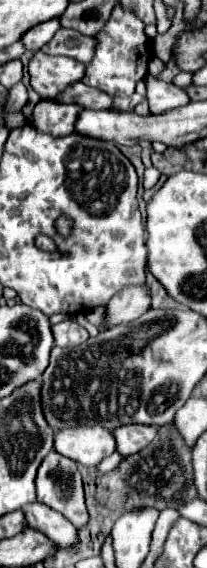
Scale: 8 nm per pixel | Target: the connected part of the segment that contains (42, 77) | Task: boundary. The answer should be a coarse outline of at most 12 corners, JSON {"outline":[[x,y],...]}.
{"outline":[[36,52],[30,86],[56,100],[62,88],[82,78],[74,58]]}

